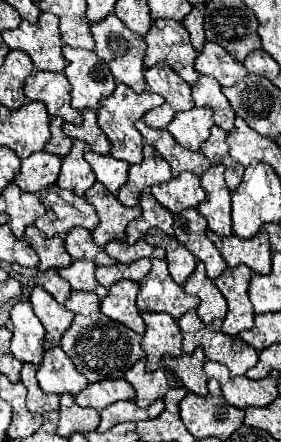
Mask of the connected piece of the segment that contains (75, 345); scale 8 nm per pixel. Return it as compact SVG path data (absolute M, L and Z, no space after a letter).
M71 291L71 297L65 301L65 307L75 313L75 319L71 327L65 331L61 339L61 347L75 363L79 373L87 377L89 383L97 383L103 379L121 379L133 367L133 363L145 357L141 349L141 335L105 317L99 311L99 297L95 293Z

